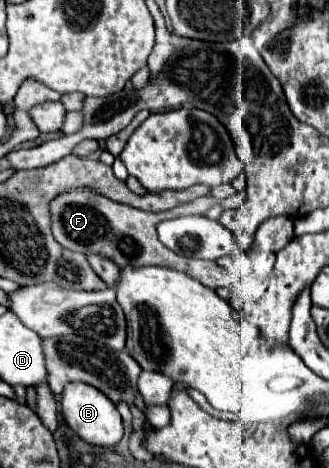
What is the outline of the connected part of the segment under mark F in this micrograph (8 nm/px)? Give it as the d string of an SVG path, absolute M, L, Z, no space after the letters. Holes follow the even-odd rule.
M79 187L79 189L59 193L49 203L49 213L51 213L53 237L69 251L77 251L83 255L91 255L91 253L101 255L101 257L111 259L117 267L149 267L149 265L169 267L169 269L191 275L193 279L197 279L209 289L217 289L217 287L231 287L227 269L219 267L215 261L181 257L169 251L167 247L163 247L163 243L157 237L157 223L165 219L175 219L179 215L205 215L213 205L215 205L213 195L205 195L165 213L147 213L147 211L117 203L113 199L107 199L89 187ZM103 221L105 221L105 233L103 233Z

